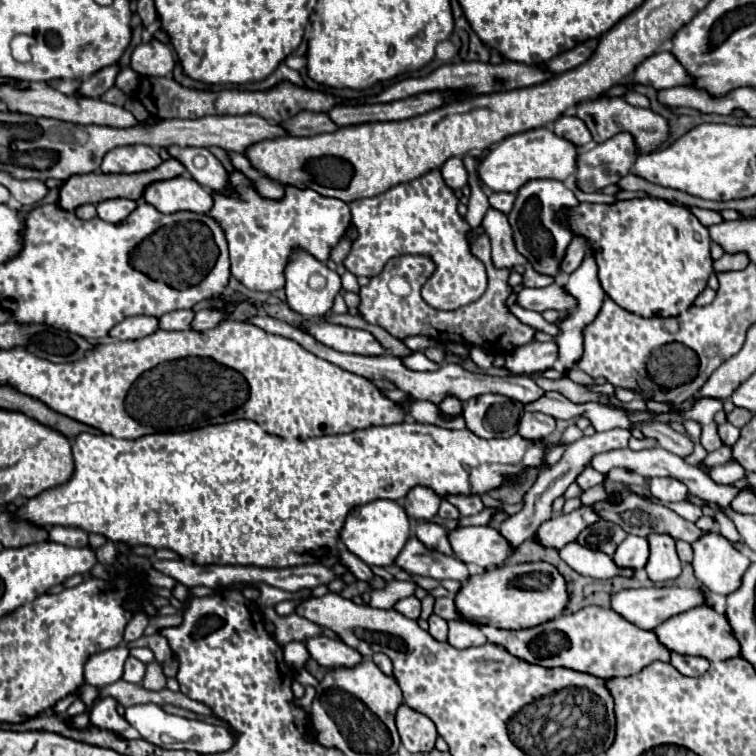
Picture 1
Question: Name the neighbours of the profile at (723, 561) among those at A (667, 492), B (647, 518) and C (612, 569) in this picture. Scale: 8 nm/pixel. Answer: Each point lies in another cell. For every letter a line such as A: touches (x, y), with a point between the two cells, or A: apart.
A: apart
B: touches (699, 538)
C: apart

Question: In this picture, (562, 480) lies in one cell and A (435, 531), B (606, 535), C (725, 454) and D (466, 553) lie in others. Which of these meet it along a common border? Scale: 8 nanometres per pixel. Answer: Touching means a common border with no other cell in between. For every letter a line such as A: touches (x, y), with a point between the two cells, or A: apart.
A: apart
B: apart
C: apart
D: touches (507, 539)

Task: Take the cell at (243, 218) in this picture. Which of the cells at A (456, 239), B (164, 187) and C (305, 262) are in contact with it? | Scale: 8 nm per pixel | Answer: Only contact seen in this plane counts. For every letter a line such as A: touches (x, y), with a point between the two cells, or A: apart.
A: touches (350, 213)
B: touches (213, 203)
C: touches (291, 255)

